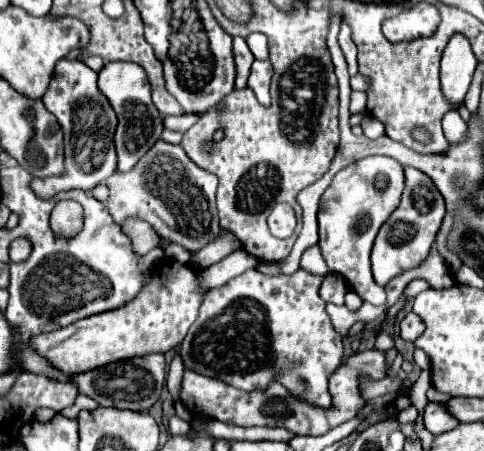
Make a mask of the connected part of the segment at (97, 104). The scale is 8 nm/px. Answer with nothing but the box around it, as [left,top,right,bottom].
[31,59,117,199]

